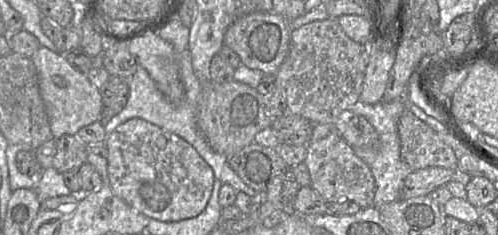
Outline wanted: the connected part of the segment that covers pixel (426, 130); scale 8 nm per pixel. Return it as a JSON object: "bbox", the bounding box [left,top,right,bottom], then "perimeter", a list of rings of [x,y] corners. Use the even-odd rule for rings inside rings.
{"bbox":[398,109,457,172],"perimeter":[[[405,109],[398,122],[400,157],[412,170],[443,167],[457,172],[452,148],[425,122]]]}

